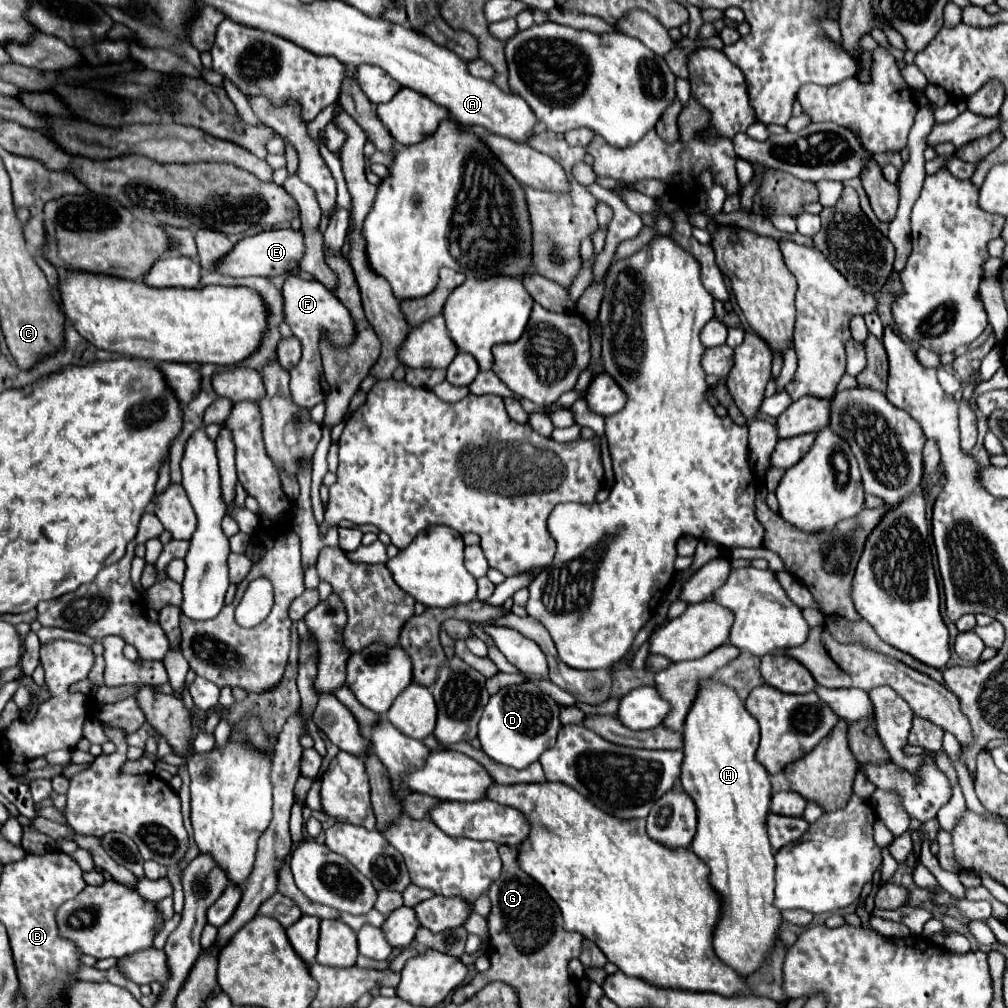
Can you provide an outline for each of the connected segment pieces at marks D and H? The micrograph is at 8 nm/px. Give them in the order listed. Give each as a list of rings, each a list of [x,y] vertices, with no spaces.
[[[530,683],[502,687],[496,695],[490,697],[478,723],[478,739],[482,743],[482,751],[494,761],[514,769],[524,769],[530,763],[538,761],[546,749],[554,747],[560,729],[556,701],[542,691],[532,689],[538,687]]]
[[[700,679],[700,691],[698,691],[698,695],[696,695],[696,699],[694,699],[688,715],[686,715],[682,739],[684,739],[684,761],[680,765],[680,781],[682,781],[684,791],[692,797],[694,805],[698,809],[698,831],[696,831],[694,841],[692,841],[692,851],[710,867],[710,883],[722,895],[722,901],[724,901],[722,919],[720,919],[720,923],[718,923],[718,927],[714,931],[714,949],[716,949],[716,955],[726,965],[734,967],[740,975],[750,975],[764,961],[766,951],[772,947],[774,935],[776,935],[778,927],[780,927],[780,911],[776,911],[776,907],[772,905],[772,901],[774,901],[774,855],[772,855],[772,845],[770,845],[768,835],[766,835],[766,815],[768,815],[768,803],[770,803],[770,789],[772,789],[772,785],[770,785],[768,771],[754,757],[756,747],[758,747],[758,721],[748,713],[748,709],[744,707],[744,701],[736,693],[736,689],[732,689],[732,687],[724,685],[724,683],[718,683],[714,679]]]

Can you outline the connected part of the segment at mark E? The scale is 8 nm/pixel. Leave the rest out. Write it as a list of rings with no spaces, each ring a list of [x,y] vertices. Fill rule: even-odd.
[[[270,229],[262,231],[258,235],[250,235],[240,239],[232,251],[228,251],[218,263],[216,271],[222,275],[232,275],[232,277],[250,277],[250,275],[260,275],[260,277],[278,277],[288,271],[294,271],[298,267],[298,261],[304,253],[304,243],[302,243],[302,233],[292,231],[292,229]]]

